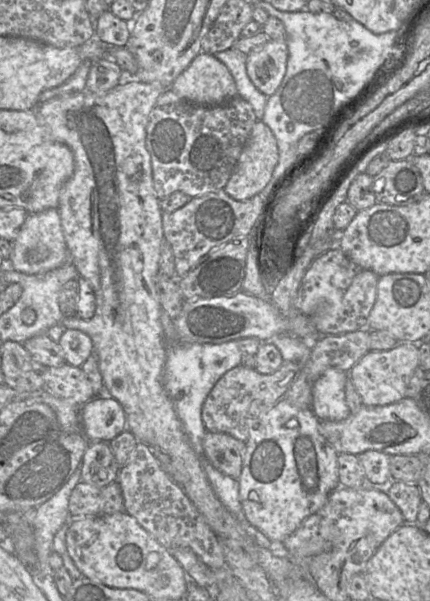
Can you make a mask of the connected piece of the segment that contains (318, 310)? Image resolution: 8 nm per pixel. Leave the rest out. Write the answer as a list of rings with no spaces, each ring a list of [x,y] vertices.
[[[337,245],[318,256],[307,269],[294,302],[295,308],[310,316],[320,335],[338,335],[368,327],[368,317],[376,301],[379,276],[355,264]]]

